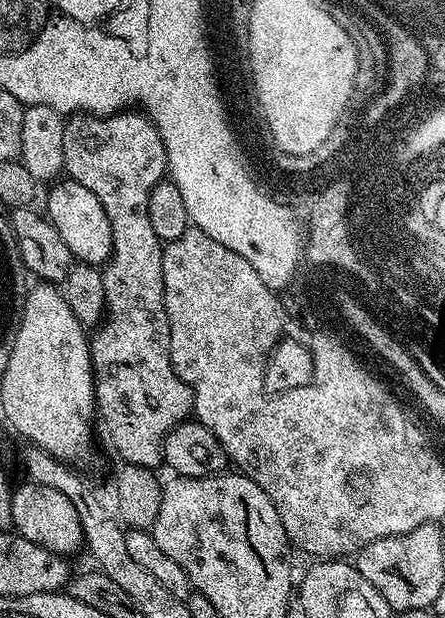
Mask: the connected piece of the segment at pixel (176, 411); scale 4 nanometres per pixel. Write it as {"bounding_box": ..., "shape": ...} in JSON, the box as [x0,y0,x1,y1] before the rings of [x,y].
{"bounding_box":[65,108,194,468],"shape":[[[134,108],[105,116],[79,112],[67,117],[65,123],[65,173],[69,181],[84,184],[84,188],[100,200],[104,212],[108,212],[108,224],[112,224],[112,252],[102,270],[106,317],[89,339],[90,362],[94,366],[94,404],[100,434],[102,430],[107,444],[119,454],[122,462],[158,468],[163,465],[162,445],[168,432],[179,422],[187,421],[194,409],[194,394],[190,386],[180,380],[170,363],[170,325],[162,279],[164,243],[156,236],[148,216],[148,196],[168,174],[162,132],[145,114]]]}

